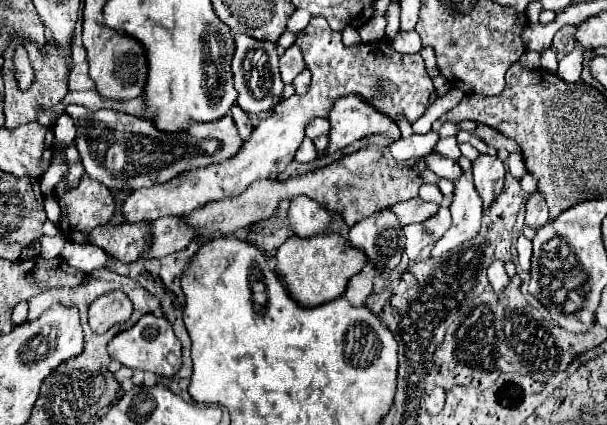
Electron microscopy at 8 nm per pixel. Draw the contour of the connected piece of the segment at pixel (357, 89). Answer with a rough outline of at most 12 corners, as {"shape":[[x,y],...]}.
{"shape":[[313,17],[313,75],[233,157],[133,191],[129,223],[187,215],[277,179],[339,97],[415,123],[437,99],[421,53],[347,47]]}

